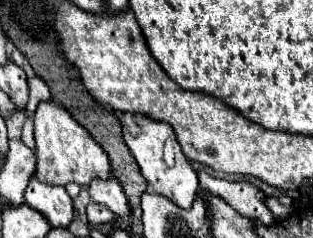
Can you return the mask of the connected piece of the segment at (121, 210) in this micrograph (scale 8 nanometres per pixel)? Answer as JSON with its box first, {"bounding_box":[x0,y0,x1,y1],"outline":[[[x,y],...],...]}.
{"bounding_box":[88,179,130,217],"outline":[[[110,179],[108,181],[94,181],[88,187],[92,201],[106,205],[116,217],[128,217],[130,209],[128,209],[128,201],[124,197],[124,191],[120,191],[118,185],[114,185]]]}

